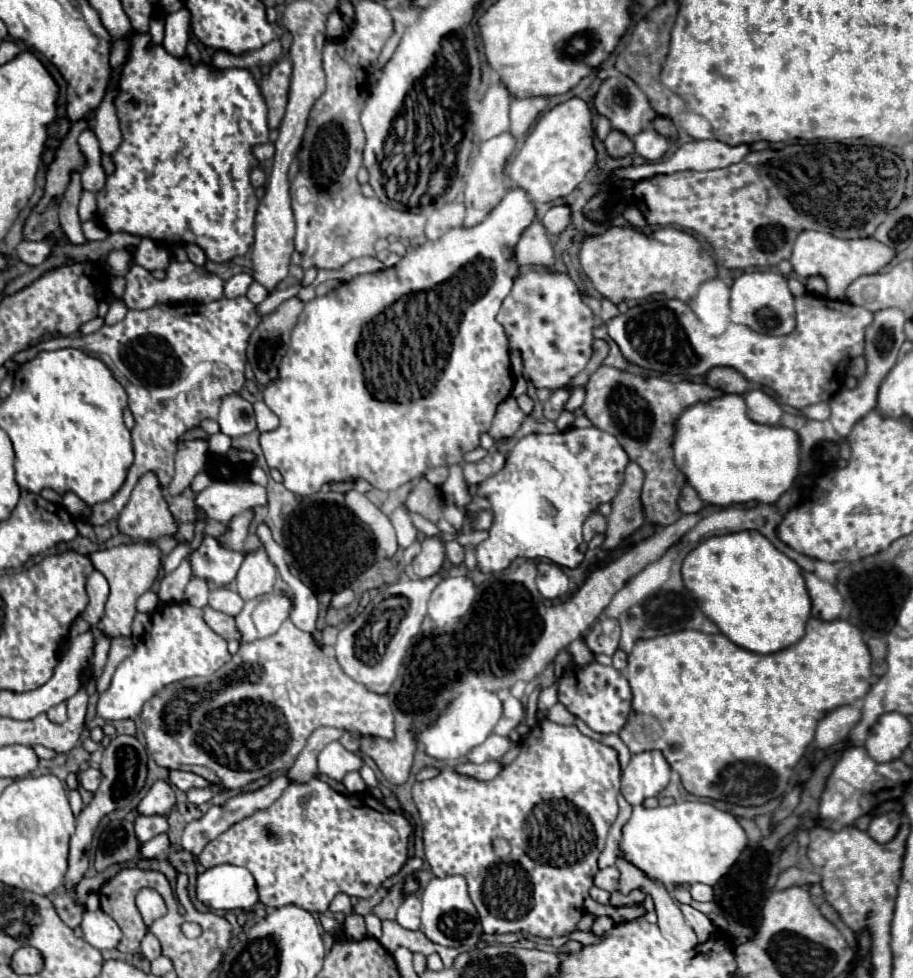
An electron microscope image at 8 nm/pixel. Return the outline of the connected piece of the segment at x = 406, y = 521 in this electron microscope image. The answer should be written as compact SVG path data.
M396 509L392 515L390 515L390 521L396 529L396 535L398 535L398 545L402 549L410 547L416 539L418 539L418 529L414 527L410 515L404 511L404 509Z

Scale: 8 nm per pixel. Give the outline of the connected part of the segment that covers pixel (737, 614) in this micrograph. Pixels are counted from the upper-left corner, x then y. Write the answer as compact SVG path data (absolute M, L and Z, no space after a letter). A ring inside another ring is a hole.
M758 531L726 533L704 539L702 543L698 543L698 547L694 547L686 555L682 563L682 579L686 589L696 597L702 613L718 625L718 633L724 633L732 643L736 643L742 649L768 655L794 645L804 635L804 627L806 621L810 619L812 609L804 573L790 557L778 551Z

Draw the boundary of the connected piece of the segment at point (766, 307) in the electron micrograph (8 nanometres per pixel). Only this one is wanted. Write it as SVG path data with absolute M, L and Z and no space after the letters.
M772 271L742 273L740 277L734 279L734 285L730 289L730 307L732 307L732 323L746 325L756 333L790 335L790 331L794 331L796 327L794 297L782 273L772 273Z

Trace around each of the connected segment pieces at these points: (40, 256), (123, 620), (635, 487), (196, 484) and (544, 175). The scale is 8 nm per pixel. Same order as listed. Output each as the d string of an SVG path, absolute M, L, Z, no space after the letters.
M22 241L18 247L16 247L16 253L18 257L28 263L28 265L40 265L44 263L44 259L52 253L52 247L48 245L48 241Z
M138 543L138 545L118 545L106 551L98 551L90 555L92 565L106 577L110 585L110 597L106 601L106 609L102 619L98 621L98 631L102 631L104 637L116 639L116 637L130 637L132 635L132 621L136 617L136 599L138 595L146 593L154 579L158 577L160 569L160 551L150 543Z
M630 463L626 467L624 483L618 495L612 499L612 513L608 515L606 541L602 543L602 549L618 547L622 539L632 535L644 523L644 513L640 505L642 483L644 483L642 469L636 463Z
M202 471L200 475L196 475L194 477L194 481L192 481L192 485L190 485L190 489L194 491L194 493L198 493L198 491L204 491L210 483L212 483L214 479L212 479L212 475L208 473L208 471Z
M572 97L540 117L536 127L526 137L522 149L512 157L508 177L512 179L514 187L524 189L534 203L552 203L566 197L578 187L578 183L582 183L586 173L596 163L592 139L594 131L590 105L578 97Z

